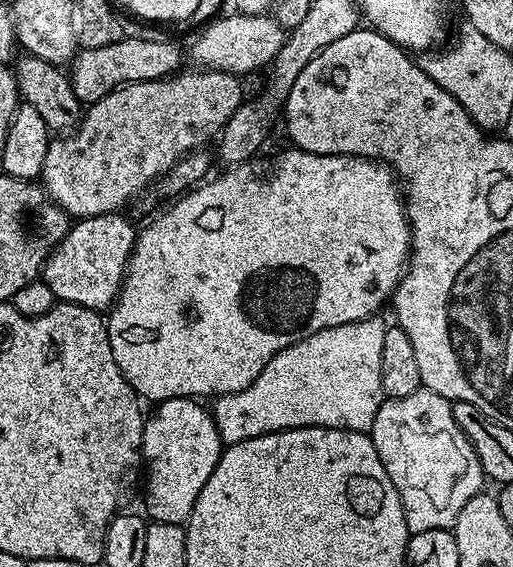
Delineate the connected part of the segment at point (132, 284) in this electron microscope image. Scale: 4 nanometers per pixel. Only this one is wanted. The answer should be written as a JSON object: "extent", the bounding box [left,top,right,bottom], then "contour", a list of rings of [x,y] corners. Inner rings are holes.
{"extent":[106,149,412,401],"contour":[[[291,149],[292,151],[284,151],[281,155],[276,155],[273,159],[264,159],[265,157],[257,157],[249,159],[247,163],[237,163],[229,166],[225,175],[220,175],[217,179],[209,178],[199,184],[191,193],[185,193],[171,204],[169,211],[161,210],[155,216],[156,220],[149,225],[145,231],[141,230],[136,237],[136,247],[132,251],[132,256],[128,258],[128,270],[124,272],[124,283],[120,287],[120,294],[116,296],[115,303],[112,304],[106,315],[108,331],[112,334],[112,342],[110,349],[114,349],[114,361],[118,361],[118,369],[122,369],[122,373],[136,394],[141,400],[163,401],[165,399],[194,399],[199,400],[200,395],[212,395],[211,397],[219,397],[229,395],[230,393],[238,393],[242,389],[246,389],[246,385],[250,385],[254,381],[254,377],[258,377],[258,373],[262,373],[262,369],[270,360],[275,357],[282,349],[286,349],[290,345],[294,345],[298,341],[302,341],[306,337],[310,337],[319,330],[324,330],[330,326],[346,325],[347,323],[359,323],[363,319],[375,316],[380,310],[379,307],[389,302],[392,292],[395,291],[400,283],[400,278],[404,276],[408,265],[408,257],[412,245],[412,231],[408,228],[408,213],[402,198],[401,188],[398,186],[398,180],[391,170],[385,164],[375,159],[363,159],[357,155],[319,155],[318,153],[310,153],[299,149]]]}

